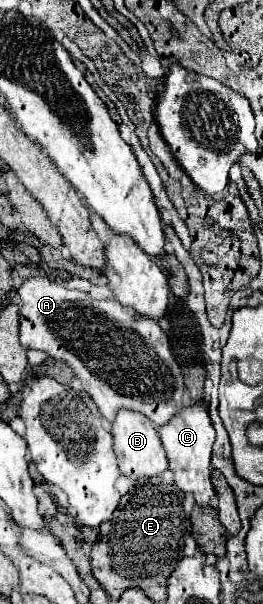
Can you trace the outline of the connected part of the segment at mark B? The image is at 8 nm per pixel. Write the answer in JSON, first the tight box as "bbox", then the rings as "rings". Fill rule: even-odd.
{"bbox":[112,410,168,480],"rings":[[[132,410],[118,412],[112,424],[112,436],[114,436],[114,452],[118,456],[118,466],[126,478],[130,480],[152,478],[152,476],[160,476],[168,468],[166,452],[158,440],[158,430],[154,424],[150,424],[146,416],[140,416],[138,412]]]}

